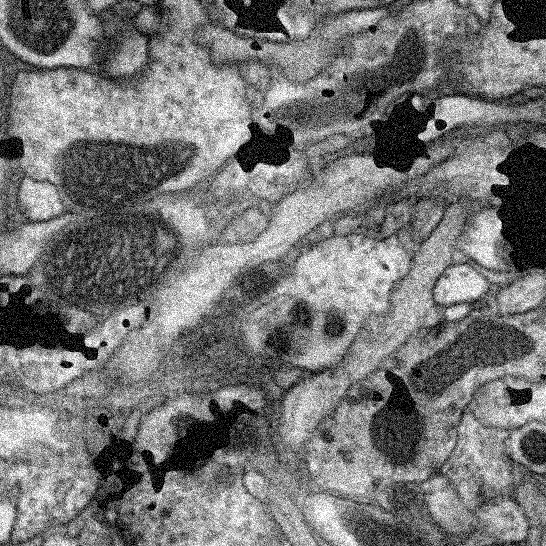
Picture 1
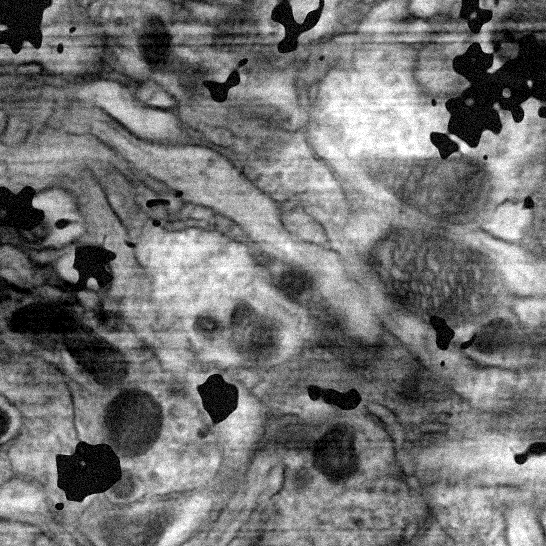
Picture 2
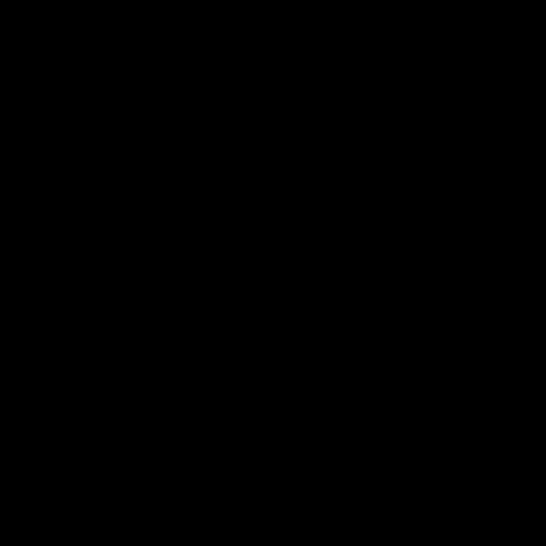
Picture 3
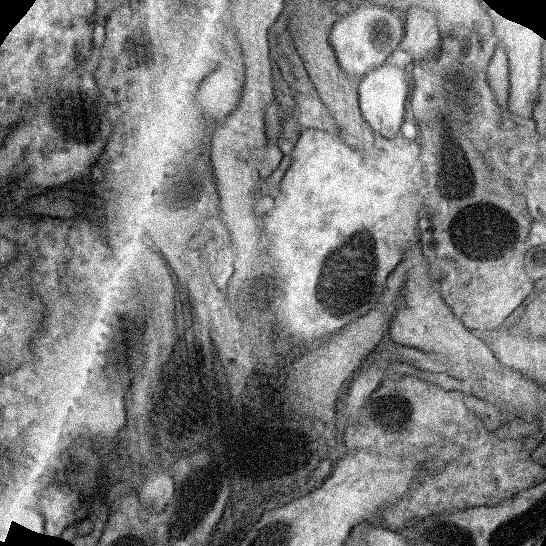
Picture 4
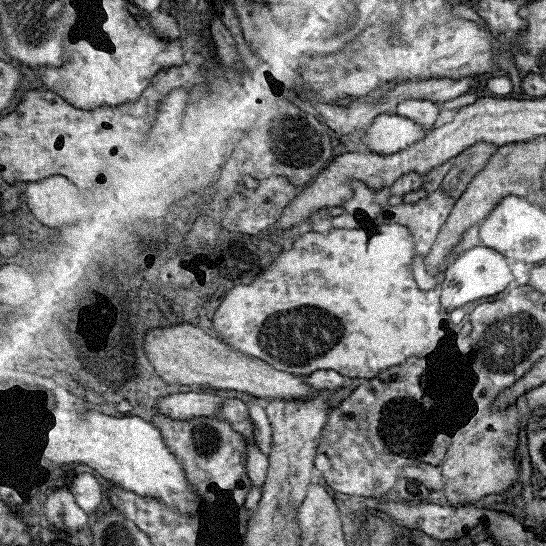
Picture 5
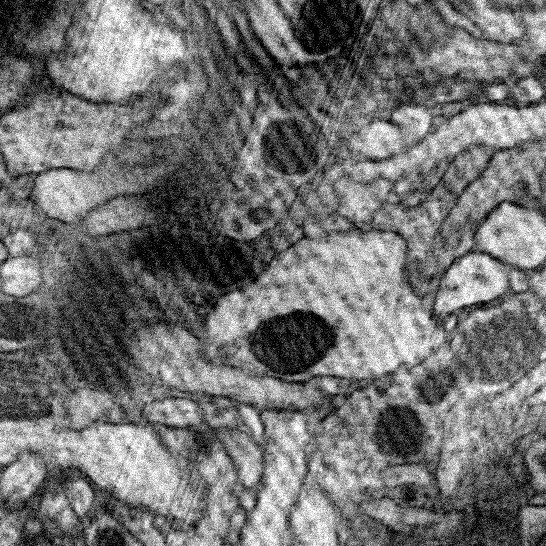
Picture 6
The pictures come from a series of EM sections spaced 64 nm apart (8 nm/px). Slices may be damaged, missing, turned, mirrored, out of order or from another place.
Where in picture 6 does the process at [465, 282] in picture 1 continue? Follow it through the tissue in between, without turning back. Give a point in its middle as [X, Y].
[477, 278]

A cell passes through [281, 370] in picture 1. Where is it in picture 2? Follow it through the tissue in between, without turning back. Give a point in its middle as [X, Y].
[247, 378]

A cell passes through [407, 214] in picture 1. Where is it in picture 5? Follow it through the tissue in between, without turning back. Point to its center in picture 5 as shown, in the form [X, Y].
[432, 182]

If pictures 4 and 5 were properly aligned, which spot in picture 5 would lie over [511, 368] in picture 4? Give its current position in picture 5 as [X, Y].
[301, 522]

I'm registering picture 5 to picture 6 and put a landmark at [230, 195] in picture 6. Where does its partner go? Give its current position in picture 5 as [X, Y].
[236, 188]

